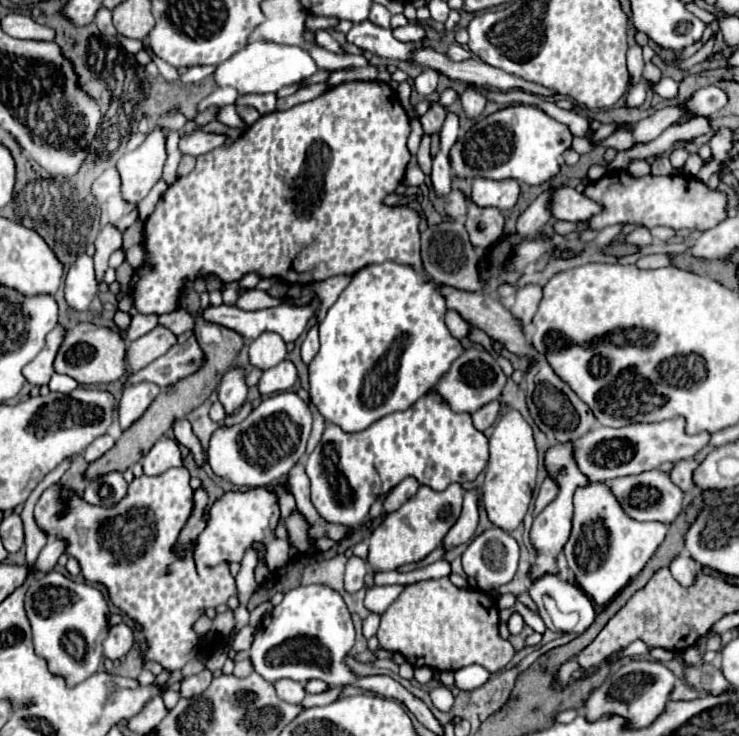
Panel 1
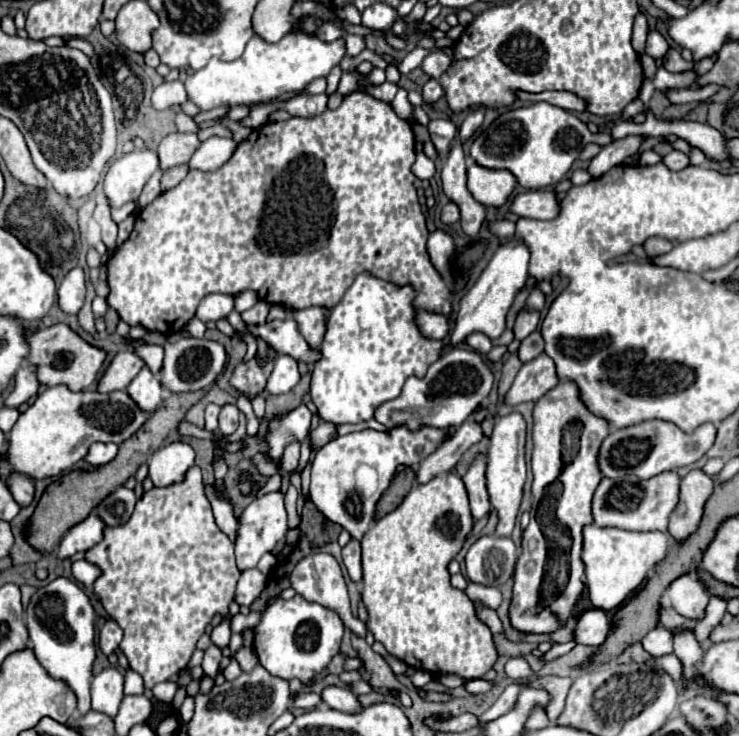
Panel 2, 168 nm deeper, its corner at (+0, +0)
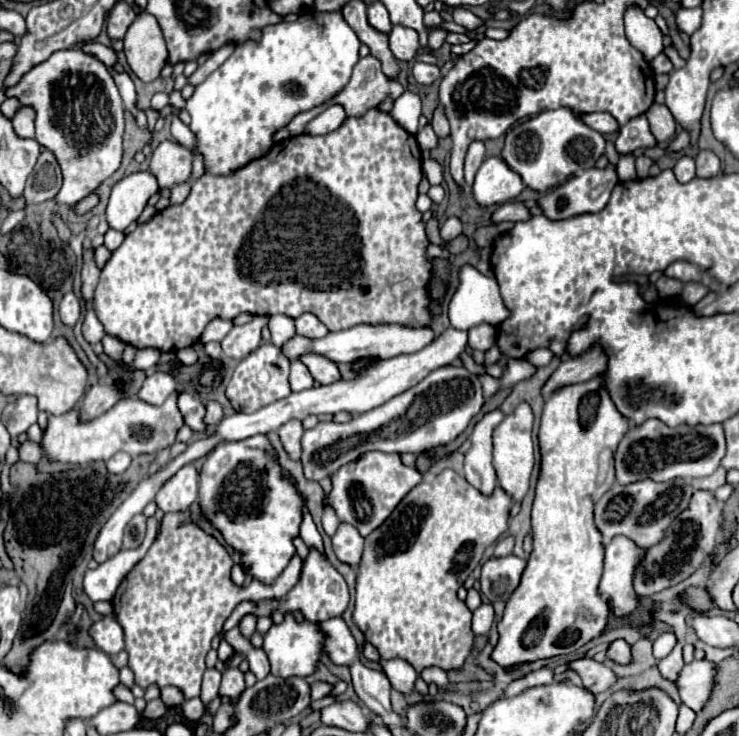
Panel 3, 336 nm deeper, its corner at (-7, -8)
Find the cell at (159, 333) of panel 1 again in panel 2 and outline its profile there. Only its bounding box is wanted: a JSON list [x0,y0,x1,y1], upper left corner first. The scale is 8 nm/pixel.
[98,349,144,393]

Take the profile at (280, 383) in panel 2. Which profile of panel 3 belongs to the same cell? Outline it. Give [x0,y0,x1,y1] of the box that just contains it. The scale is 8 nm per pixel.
[289,361,313,391]

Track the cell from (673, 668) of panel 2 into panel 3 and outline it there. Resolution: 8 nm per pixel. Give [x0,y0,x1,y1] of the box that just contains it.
[605,639,633,665]

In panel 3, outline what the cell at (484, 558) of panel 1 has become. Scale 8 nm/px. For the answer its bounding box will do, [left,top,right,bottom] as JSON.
[481,555,527,601]

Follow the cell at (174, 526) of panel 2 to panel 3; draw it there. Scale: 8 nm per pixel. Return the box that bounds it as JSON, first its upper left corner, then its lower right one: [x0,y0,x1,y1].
[111,509,301,699]

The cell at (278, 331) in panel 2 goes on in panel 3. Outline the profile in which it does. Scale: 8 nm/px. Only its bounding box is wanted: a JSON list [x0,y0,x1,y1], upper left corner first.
[299,353,339,385]

